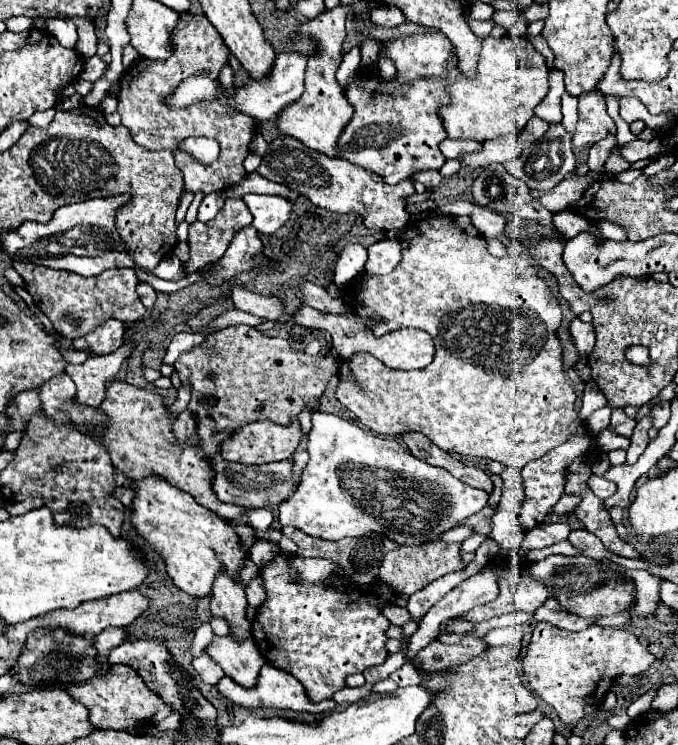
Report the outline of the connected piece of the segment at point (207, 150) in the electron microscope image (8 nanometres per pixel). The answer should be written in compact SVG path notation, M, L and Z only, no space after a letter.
M186 138L182 140L182 150L188 152L194 160L198 160L200 164L212 164L218 160L220 154L220 146L214 140L206 140L206 138Z

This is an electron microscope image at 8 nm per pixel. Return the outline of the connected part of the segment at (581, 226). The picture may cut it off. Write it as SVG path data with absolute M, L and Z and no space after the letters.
M566 209L556 213L553 215L552 220L558 233L564 235L565 240L573 238L582 231L592 232L592 234L596 234L596 238L602 238L593 223L584 216L574 213L573 210Z

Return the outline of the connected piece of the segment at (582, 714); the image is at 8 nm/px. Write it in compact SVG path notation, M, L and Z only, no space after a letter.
M542 622L532 632L532 640L522 658L522 670L530 688L556 710L564 724L574 726L588 716L584 708L590 698L592 706L598 706L616 678L622 674L636 676L648 670L652 662L654 656L634 634L622 628L590 626L584 632L568 632Z

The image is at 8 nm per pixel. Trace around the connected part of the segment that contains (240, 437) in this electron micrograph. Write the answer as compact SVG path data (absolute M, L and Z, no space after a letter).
M254 422L252 426L244 426L230 438L230 442L222 444L222 458L230 462L242 462L242 464L268 464L278 460L292 458L296 446L300 442L300 424L294 422L294 426L274 426L272 422Z

